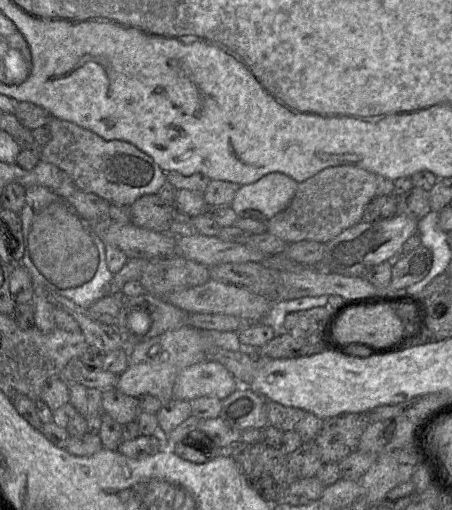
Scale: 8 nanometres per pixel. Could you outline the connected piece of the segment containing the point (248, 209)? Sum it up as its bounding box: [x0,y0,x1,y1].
[230,172,298,221]

